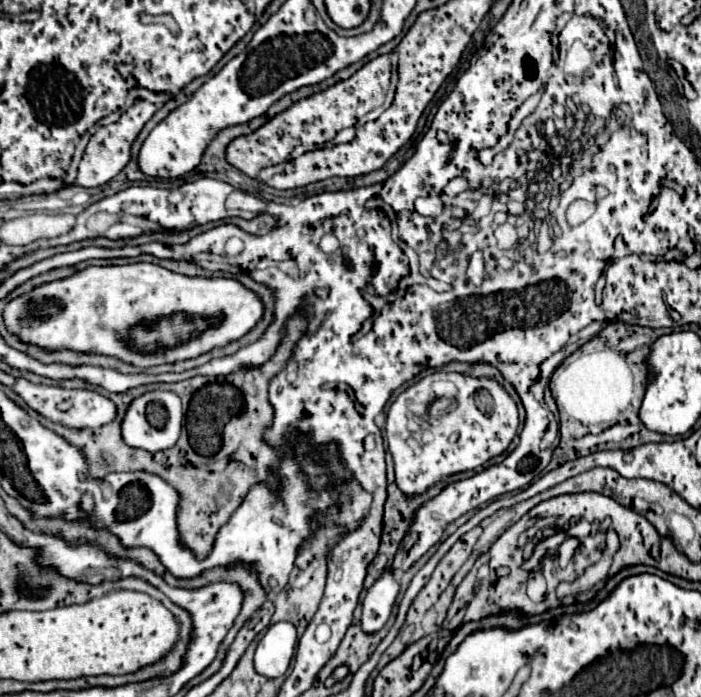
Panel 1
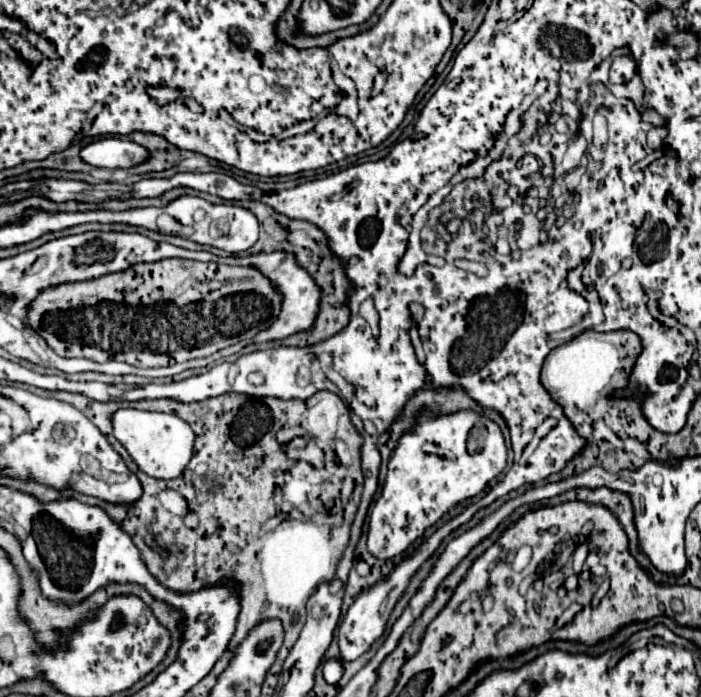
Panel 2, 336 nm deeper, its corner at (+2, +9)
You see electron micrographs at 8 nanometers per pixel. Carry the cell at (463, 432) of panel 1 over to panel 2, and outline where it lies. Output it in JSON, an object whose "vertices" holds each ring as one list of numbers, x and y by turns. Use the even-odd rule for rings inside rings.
{"vertices":[[421,412,417,416,417,426,411,434,403,434,399,440,399,446,395,448,391,460,389,460,389,472,381,490,381,498,375,502,371,516,369,516,369,532,367,532,367,550,379,558,379,560,391,560,399,554,403,554,417,538,423,536,427,528,431,528,435,522,439,522,453,506,457,506,461,500,475,498,485,490,485,486,497,478,507,464,507,446,503,440,503,434,499,426,479,414,473,412,461,412,461,414,447,414,431,418,429,412],[473,426,483,426,487,430,485,448,479,454,467,452,467,436],[423,444,435,444,441,448,447,448,453,452,453,460,441,460,437,456,429,456,423,452]]}

